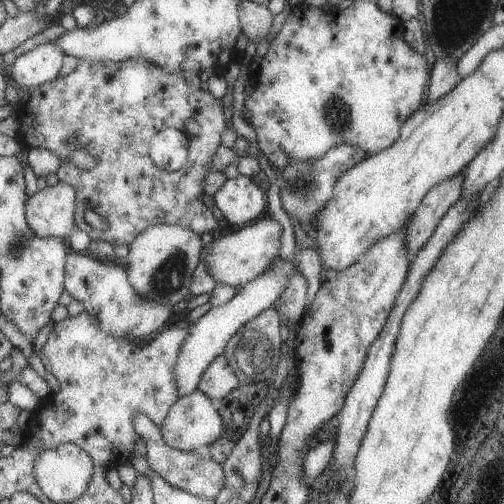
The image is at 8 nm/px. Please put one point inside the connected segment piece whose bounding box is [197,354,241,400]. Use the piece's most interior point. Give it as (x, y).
(219, 379)

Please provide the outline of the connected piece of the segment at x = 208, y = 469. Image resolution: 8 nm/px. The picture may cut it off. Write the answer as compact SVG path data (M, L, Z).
M136 412L132 416L135 424L135 433L146 442L146 456L150 468L168 484L185 490L187 493L201 496L202 498L215 499L225 485L225 472L223 463L218 463L202 451L184 452L177 448L170 448L162 438L161 427L156 426L146 414Z

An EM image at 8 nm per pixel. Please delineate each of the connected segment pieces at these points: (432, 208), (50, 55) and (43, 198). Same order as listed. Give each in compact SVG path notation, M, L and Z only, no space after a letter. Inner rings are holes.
M463 170L460 174L436 184L419 204L418 210L406 224L406 252L410 260L415 259L449 208L462 197L462 184L464 184Z
M55 41L41 44L17 58L9 76L22 88L35 90L62 74L66 55L64 48Z
M59 181L58 184L38 191L27 204L27 217L30 225L41 237L56 237L69 241L69 237L78 230L77 208L79 189L68 183Z

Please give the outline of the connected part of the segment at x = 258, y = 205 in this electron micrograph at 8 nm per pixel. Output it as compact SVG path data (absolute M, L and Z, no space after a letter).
M244 175L227 179L214 198L224 221L238 226L261 218L268 204L264 192Z

